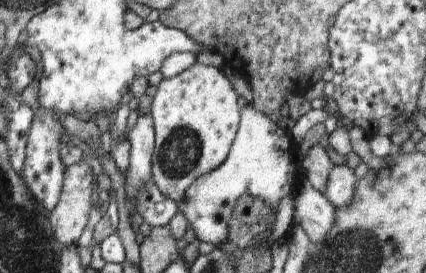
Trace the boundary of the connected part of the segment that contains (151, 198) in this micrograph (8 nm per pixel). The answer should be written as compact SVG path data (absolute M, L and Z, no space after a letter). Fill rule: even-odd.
M148 114L139 115L137 122L128 132L130 144L130 163L126 178L127 206L129 212L137 211L147 224L151 227L163 227L179 210L178 204L163 196L152 179L152 156L154 151L154 122L152 116Z

